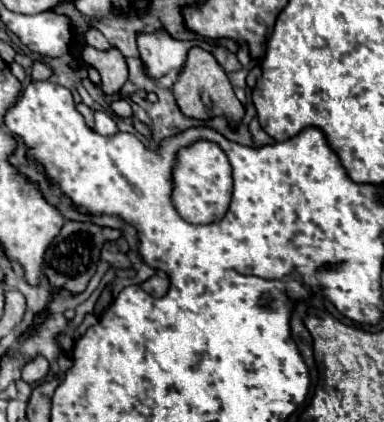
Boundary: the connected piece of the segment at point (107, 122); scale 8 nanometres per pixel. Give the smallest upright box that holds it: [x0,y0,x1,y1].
[95,111,117,135]

